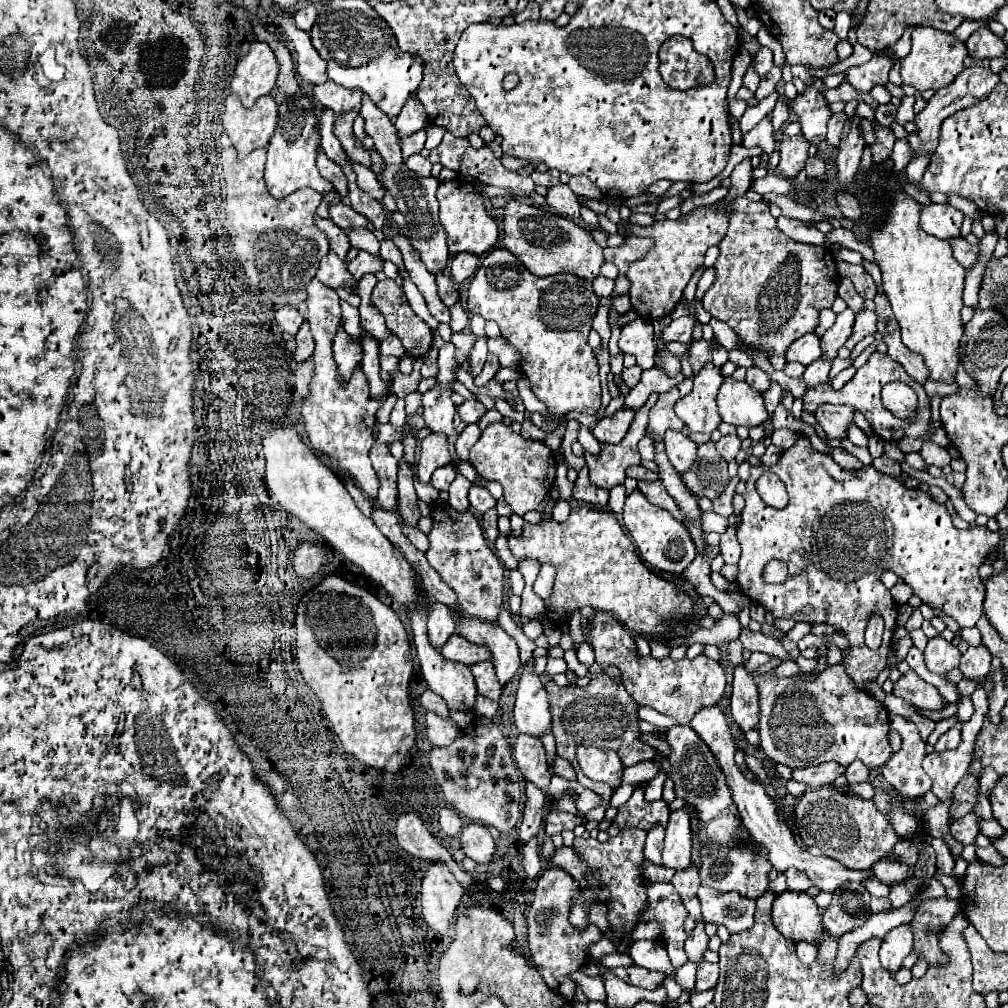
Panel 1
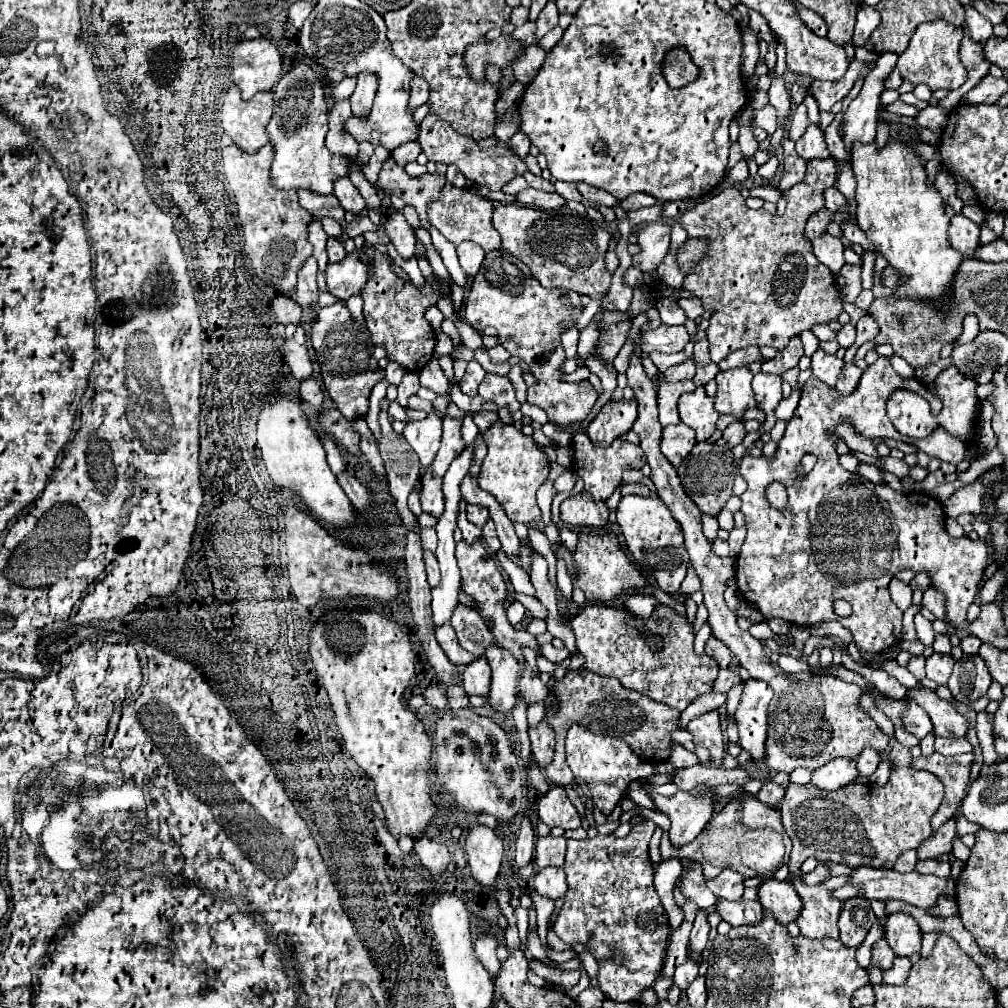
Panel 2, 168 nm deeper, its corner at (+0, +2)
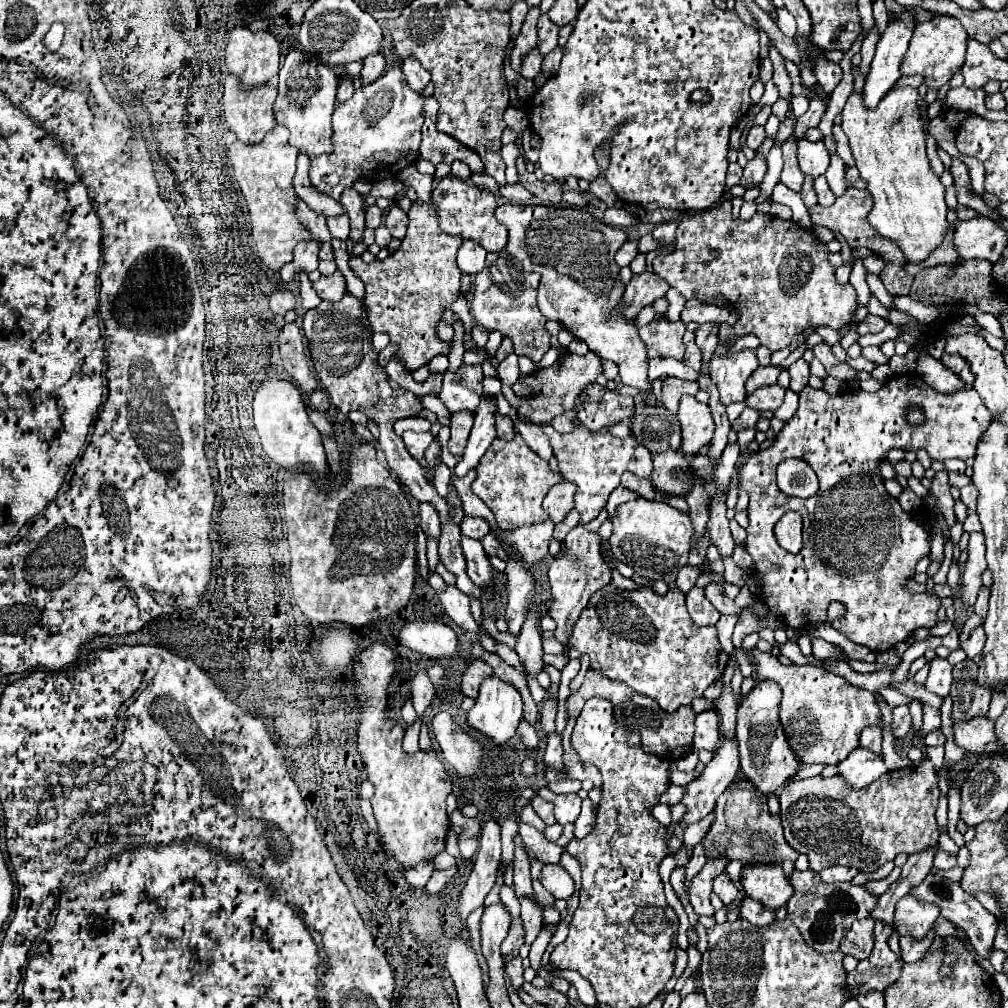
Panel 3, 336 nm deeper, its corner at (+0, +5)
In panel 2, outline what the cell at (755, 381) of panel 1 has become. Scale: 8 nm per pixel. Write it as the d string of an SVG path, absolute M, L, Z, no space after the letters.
M756 373L752 379L756 407L766 413L766 421L764 421L760 433L768 433L776 423L774 409L778 407L780 399L782 399L780 383L782 383L782 379L778 375L768 375L768 373Z

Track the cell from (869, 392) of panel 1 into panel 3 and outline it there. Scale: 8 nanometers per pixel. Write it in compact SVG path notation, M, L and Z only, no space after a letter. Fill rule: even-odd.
M918 374L892 376L892 378L888 378L888 380L882 384L882 388L876 390L876 392L846 390L846 392L840 392L840 394L836 394L836 396L830 396L830 394L826 394L824 390L816 390L816 388L812 388L812 386L806 386L806 388L800 392L800 408L798 408L798 412L796 412L796 414L792 416L792 420L788 420L788 422L784 424L784 428L778 432L776 442L774 442L770 448L766 448L766 450L760 450L760 452L756 452L756 454L750 454L748 460L746 460L746 464L740 466L740 488L750 496L750 502L748 502L748 518L750 518L750 524L748 524L748 528L746 528L748 538L746 538L746 544L744 544L744 546L746 546L746 552L748 552L748 554L752 556L752 560L754 560L754 572L752 572L752 580L754 580L754 588L756 588L754 594L770 608L772 614L776 614L786 626L796 628L796 630L800 630L800 626L804 626L806 622L810 622L810 624L826 622L826 608L828 608L828 604L830 604L832 600L838 600L838 602L842 602L842 604L848 608L848 612L846 612L844 618L834 620L832 626L834 626L836 630L840 630L842 634L846 634L852 642L858 642L858 644L862 644L862 646L868 646L872 652L884 652L884 650L894 648L898 642L904 642L904 640L908 638L908 594L904 592L902 586L906 584L906 580L908 580L910 576L914 576L914 566L916 566L916 562L918 562L922 556L928 556L928 554L930 554L930 542L932 542L932 538L930 538L930 532L926 532L926 528L924 528L926 516L924 516L922 512L904 512L902 506L898 504L898 500L892 498L892 496L884 490L884 480L882 480L882 476L880 476L879 465L883 459L886 458L886 452L888 452L890 448L900 448L914 452L917 452L918 448L926 448L930 458L940 462L951 458L966 460L966 458L974 456L976 446L978 446L978 440L980 440L980 436L984 434L984 430L988 430L990 420L992 420L992 414L988 414L988 408L984 406L984 400L980 398L980 394L978 394L974 388L970 388L970 390L960 390L960 392L948 396L948 394L940 394L940 392L932 390ZM910 404L920 404L920 406L924 408L924 412L926 412L926 424L922 424L922 426L918 426L918 428L912 428L912 426L906 422L904 410L906 410ZM786 458L802 458L802 460L806 460L806 462L814 468L814 472L818 474L818 480L820 480L820 490L816 492L816 496L806 498L806 500L802 500L802 498L790 498L790 496L786 496L786 494L776 486L776 466L778 466L782 460L786 460ZM788 510L798 512L798 514L802 516L802 520L804 520L804 546L802 546L802 550L800 550L798 554L786 552L786 550L778 544L776 534L774 534L774 524L776 524L776 522L782 518L782 514L788 512Z

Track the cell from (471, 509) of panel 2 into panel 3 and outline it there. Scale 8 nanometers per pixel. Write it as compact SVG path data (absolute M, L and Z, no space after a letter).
M466 516L464 522L460 524L460 528L462 528L462 534L464 536L476 538L476 540L480 540L484 534L490 532L488 520L484 520L484 518L472 518L472 516Z

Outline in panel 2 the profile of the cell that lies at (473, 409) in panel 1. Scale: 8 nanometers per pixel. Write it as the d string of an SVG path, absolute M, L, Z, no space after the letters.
M484 411L484 413L476 413L474 415L474 423L480 429L480 433L490 429L496 421L498 421L498 413L492 413L492 411Z

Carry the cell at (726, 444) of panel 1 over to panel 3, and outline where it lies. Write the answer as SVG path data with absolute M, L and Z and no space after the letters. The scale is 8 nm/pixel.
M746 408L746 410L736 418L736 422L732 424L732 430L734 430L734 432L740 432L742 428L752 428L752 426L758 422L758 418L760 418L760 412L758 412L758 410Z

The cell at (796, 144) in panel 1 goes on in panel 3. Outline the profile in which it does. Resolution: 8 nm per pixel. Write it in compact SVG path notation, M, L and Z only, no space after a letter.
M790 136L784 144L782 144L782 152L784 152L784 170L780 180L790 188L800 192L802 182L804 182L804 172L798 166L798 158L796 158L796 138Z

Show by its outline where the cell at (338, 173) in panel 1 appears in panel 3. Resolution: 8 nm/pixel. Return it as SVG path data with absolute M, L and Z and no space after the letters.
M346 188L342 192L340 204L346 208L346 214L350 216L350 238L354 242L360 242L364 232L364 196L358 194L354 188Z

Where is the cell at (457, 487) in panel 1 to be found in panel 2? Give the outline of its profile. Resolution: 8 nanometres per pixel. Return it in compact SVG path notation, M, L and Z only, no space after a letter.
M460 503L460 515L458 515L458 529L462 531L462 539L468 541L468 545L472 545L472 541L482 541L482 529L476 525L470 525L470 521L466 521L466 503Z

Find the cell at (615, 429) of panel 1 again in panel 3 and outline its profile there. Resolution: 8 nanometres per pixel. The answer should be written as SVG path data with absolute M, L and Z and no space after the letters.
M598 384L588 386L584 394L580 394L576 402L578 420L592 432L610 428L622 420L630 420L634 416L634 400L630 396L622 396Z

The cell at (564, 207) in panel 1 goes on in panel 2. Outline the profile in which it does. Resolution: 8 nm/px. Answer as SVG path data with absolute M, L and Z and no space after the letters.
M532 187L520 191L516 195L516 201L526 207L536 207L536 209L558 209L564 205L564 199L558 193L544 193Z

